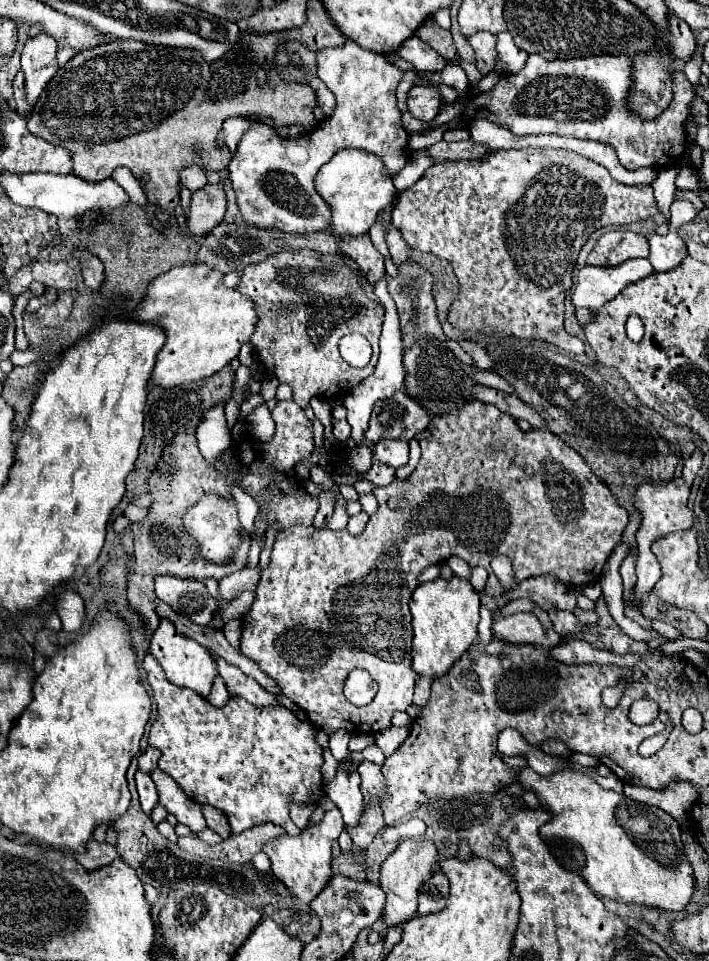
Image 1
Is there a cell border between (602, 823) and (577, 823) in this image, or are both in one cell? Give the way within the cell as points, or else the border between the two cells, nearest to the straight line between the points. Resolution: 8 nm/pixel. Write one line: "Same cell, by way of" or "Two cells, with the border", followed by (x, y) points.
Same cell, by way of (577, 828)

